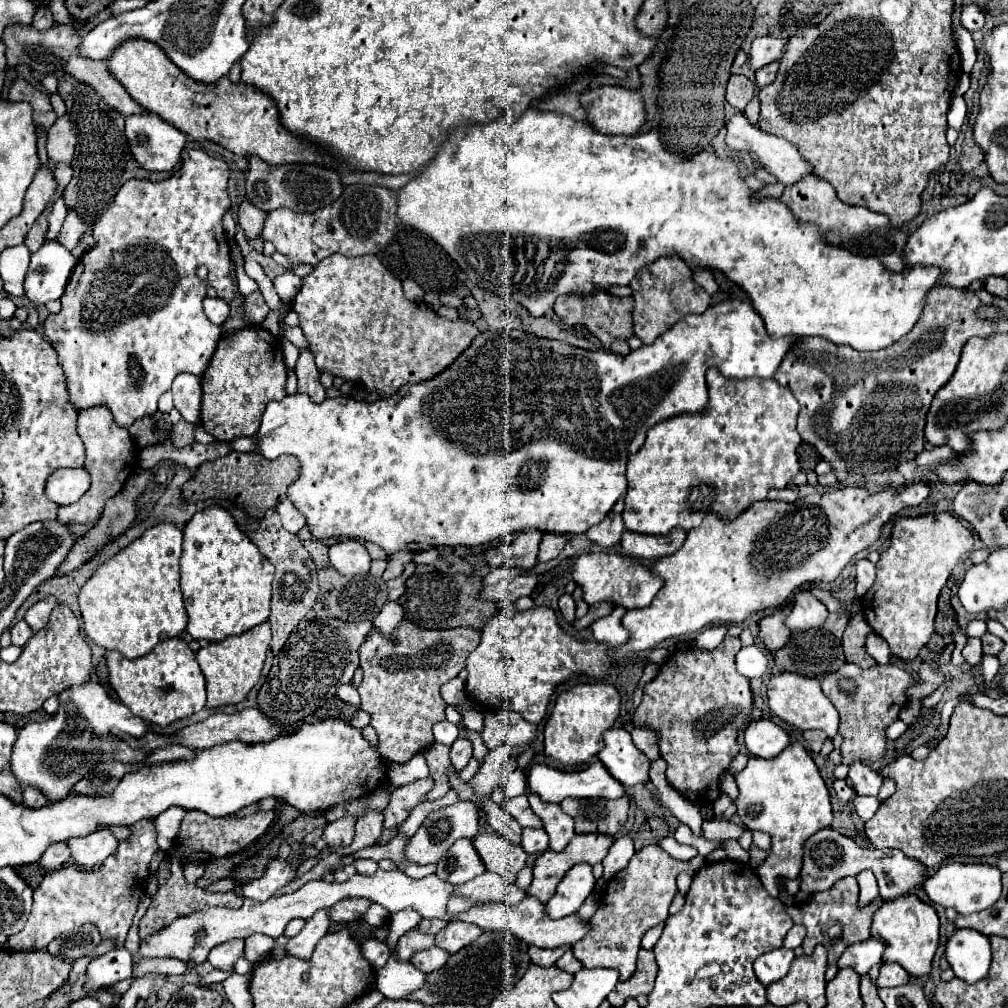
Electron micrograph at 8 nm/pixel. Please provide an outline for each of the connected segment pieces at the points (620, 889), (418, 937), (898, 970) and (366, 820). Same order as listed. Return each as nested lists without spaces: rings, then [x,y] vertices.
[[[644,846],[632,856],[630,864],[622,872],[606,882],[602,902],[590,918],[588,934],[580,942],[572,944],[574,956],[586,968],[616,968],[620,978],[628,980],[636,970],[636,956],[644,932],[668,918],[668,906],[678,894],[678,874],[686,872],[694,876],[704,864],[706,860],[700,854],[688,862],[680,862],[658,846]]]
[[[416,930],[406,932],[398,942],[396,942],[396,950],[394,956],[400,958],[402,962],[410,962],[412,954],[420,952],[420,950],[428,950],[434,946],[434,936],[430,934],[420,934]]]
[[[882,964],[880,966],[880,976],[878,976],[878,986],[882,988],[894,988],[894,986],[904,986],[910,982],[908,972],[900,964]]]
[[[368,812],[364,818],[360,818],[356,822],[354,842],[348,848],[338,848],[336,852],[338,854],[350,854],[350,852],[356,852],[360,848],[376,844],[380,834],[382,834],[382,828],[384,828],[384,816],[380,812]]]

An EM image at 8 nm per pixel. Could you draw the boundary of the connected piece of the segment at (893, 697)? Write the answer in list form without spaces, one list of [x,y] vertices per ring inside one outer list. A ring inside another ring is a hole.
[[[844,664],[840,670],[824,676],[822,692],[834,702],[840,712],[840,734],[842,734],[842,764],[852,766],[852,762],[878,762],[886,754],[886,728],[898,720],[900,710],[908,704],[906,690],[920,684],[920,680],[906,670],[886,664],[860,668],[856,664]]]

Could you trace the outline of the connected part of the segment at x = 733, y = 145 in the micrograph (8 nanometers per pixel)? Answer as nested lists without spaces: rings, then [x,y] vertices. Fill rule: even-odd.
[[[734,114],[726,122],[726,144],[728,144],[730,150],[744,150],[744,152],[754,154],[758,158],[760,166],[764,170],[768,170],[770,174],[774,174],[778,178],[778,182],[782,182],[784,186],[792,186],[804,174],[810,174],[812,172],[812,166],[808,162],[804,162],[804,158],[798,154],[798,150],[788,140],[778,138],[778,136],[764,134],[758,126],[750,124],[750,120],[744,114]]]

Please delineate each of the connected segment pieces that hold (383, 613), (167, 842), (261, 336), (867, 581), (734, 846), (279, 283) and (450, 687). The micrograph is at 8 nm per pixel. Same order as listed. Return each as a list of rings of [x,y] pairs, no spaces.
[[[386,602],[380,610],[380,614],[374,618],[374,628],[384,636],[392,636],[392,632],[396,630],[396,626],[402,620],[402,606],[398,602]]]
[[[172,806],[155,818],[154,825],[158,830],[158,840],[156,842],[158,842],[160,850],[172,848],[172,844],[176,840],[176,834],[180,832],[180,822],[182,822],[184,814],[186,814],[184,808]]]
[[[248,326],[222,334],[210,366],[202,374],[202,410],[200,424],[216,440],[236,440],[254,436],[260,428],[262,414],[270,400],[286,396],[286,366],[282,342],[262,326]]]
[[[866,558],[856,562],[856,594],[864,596],[864,592],[868,592],[868,588],[874,584],[876,578],[876,570],[874,564]]]
[[[737,840],[722,841],[722,849],[726,851],[729,859],[745,863],[750,859],[749,852],[742,849]]]
[[[286,272],[286,274],[278,276],[278,278],[274,278],[274,288],[276,288],[280,300],[286,302],[286,304],[290,304],[292,298],[296,298],[300,286],[302,286],[302,280],[292,272]]]
[[[454,678],[454,680],[450,680],[450,682],[446,682],[446,684],[442,686],[440,694],[442,694],[442,698],[444,698],[446,704],[458,706],[460,702],[466,700],[466,688],[464,688],[464,682],[462,682],[460,678]]]

